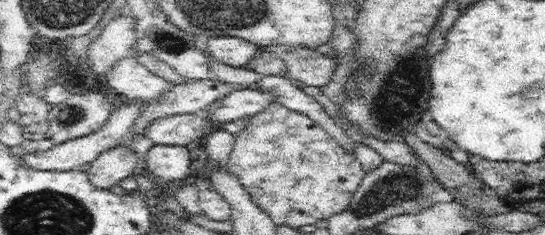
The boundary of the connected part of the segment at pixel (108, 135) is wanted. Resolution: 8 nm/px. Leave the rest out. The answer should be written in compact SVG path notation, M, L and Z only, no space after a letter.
M127 100L125 104L115 108L99 130L64 142L63 144L56 144L46 151L35 151L34 153L25 154L19 159L21 159L21 163L25 163L25 165L37 170L66 171L80 168L83 164L87 164L87 162L93 162L93 160L99 156L100 152L108 148L113 148L115 145L122 142L134 126L143 106L144 102Z

